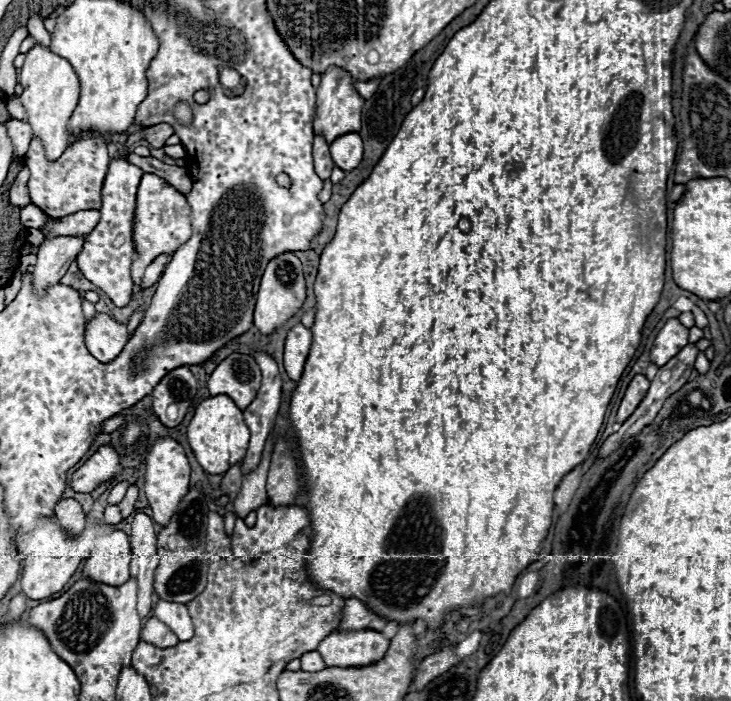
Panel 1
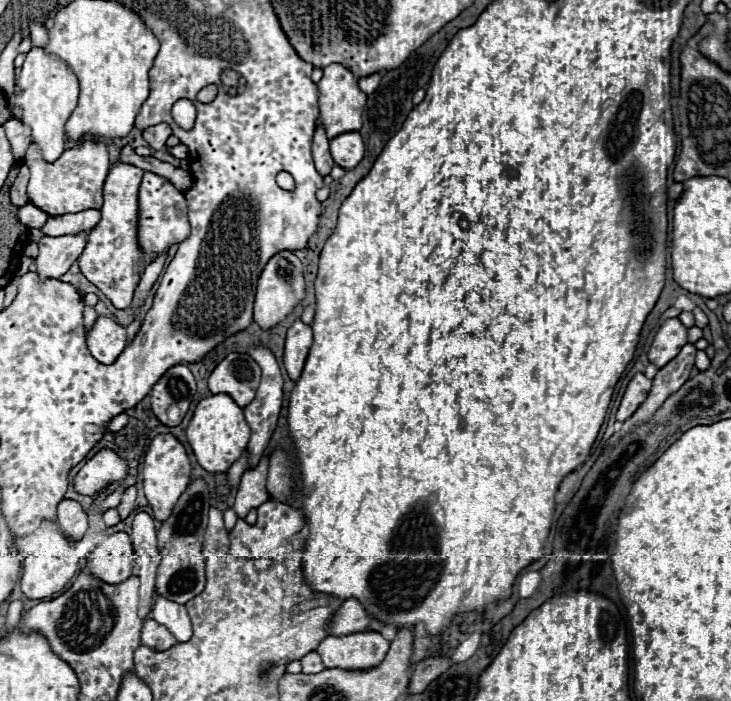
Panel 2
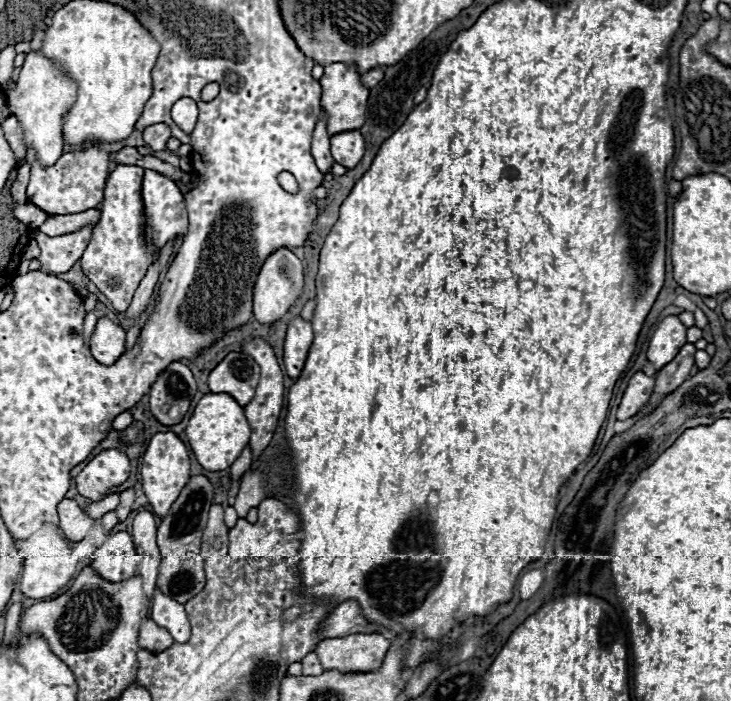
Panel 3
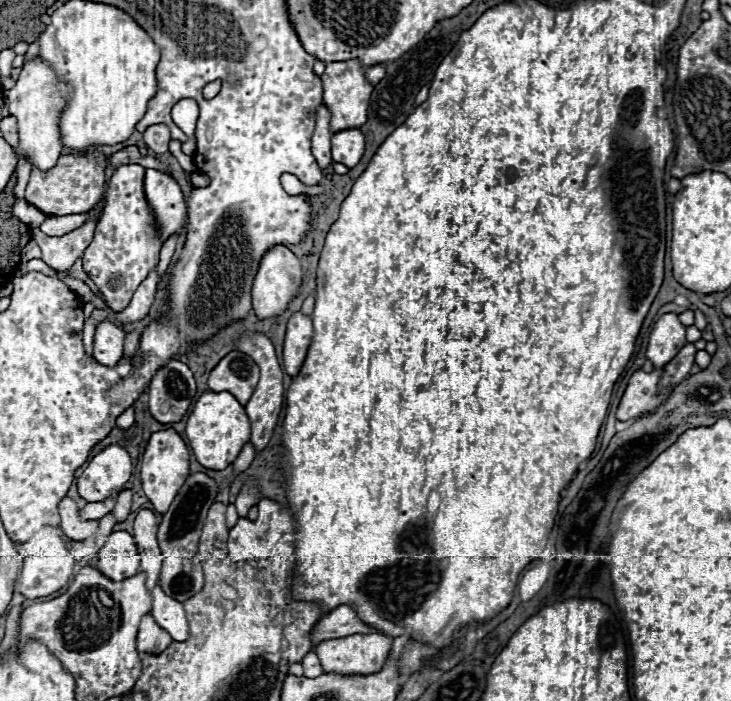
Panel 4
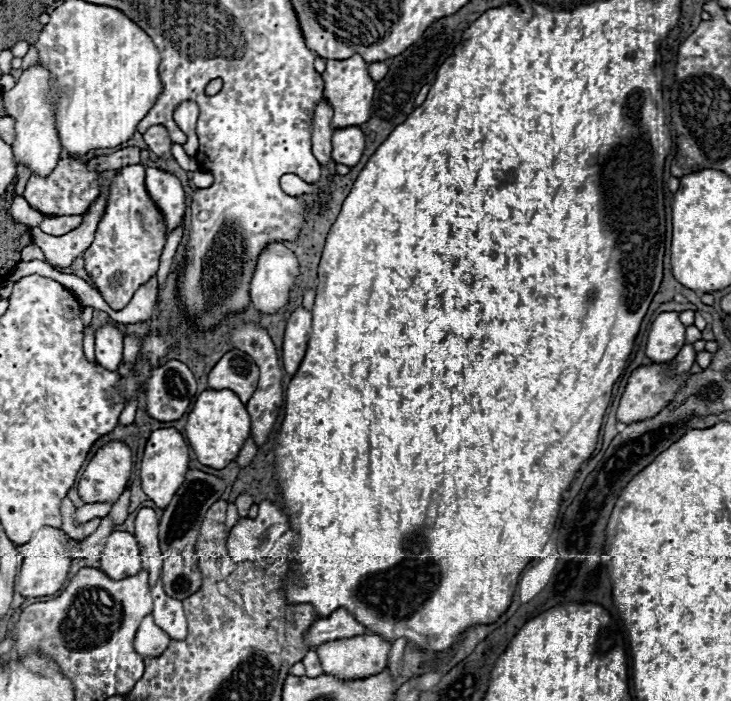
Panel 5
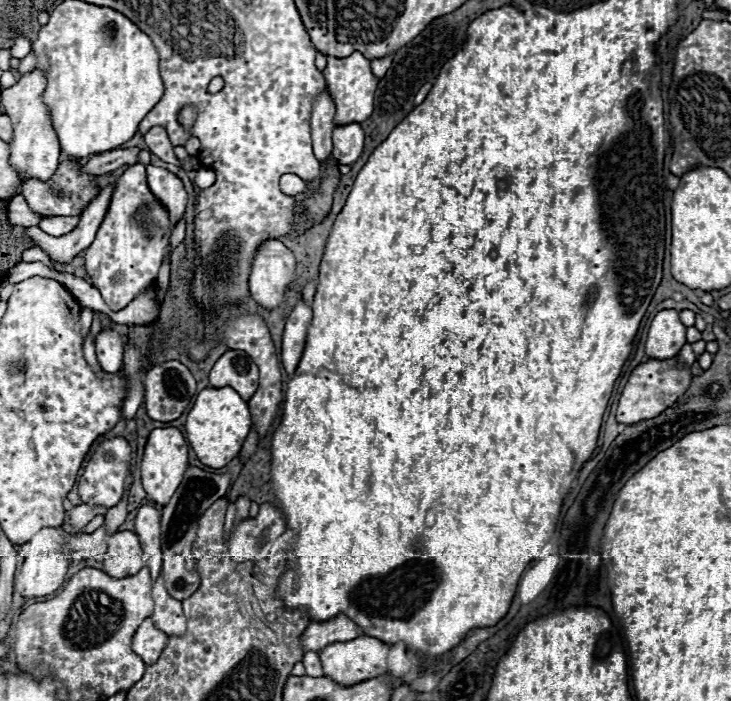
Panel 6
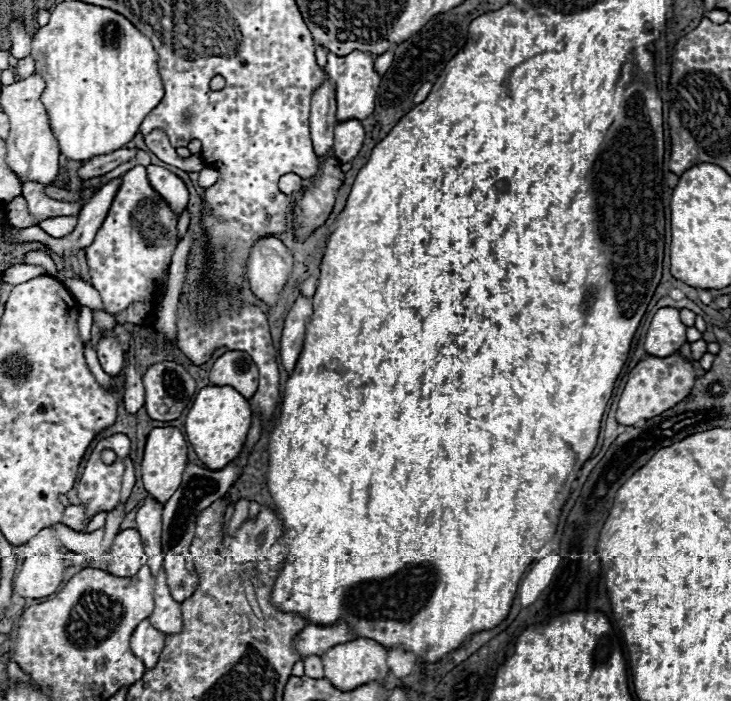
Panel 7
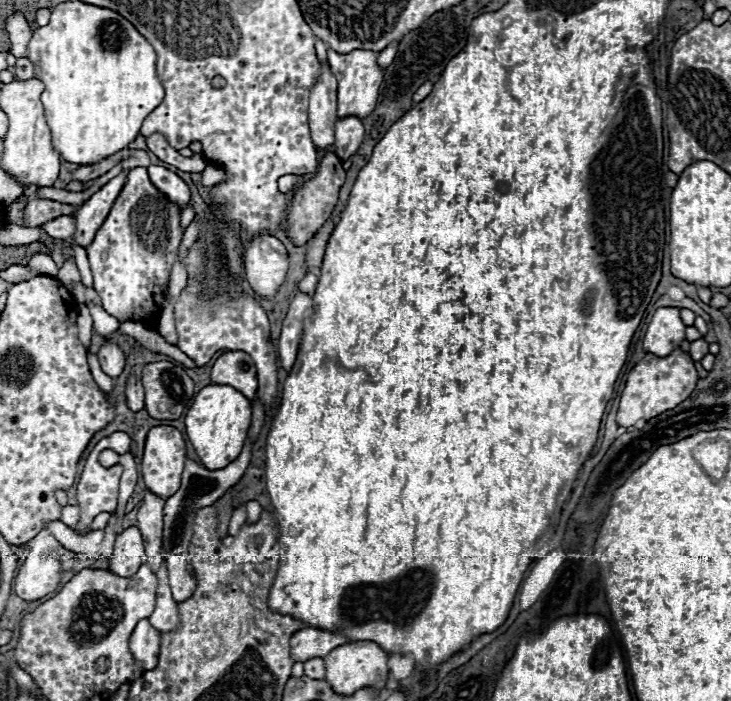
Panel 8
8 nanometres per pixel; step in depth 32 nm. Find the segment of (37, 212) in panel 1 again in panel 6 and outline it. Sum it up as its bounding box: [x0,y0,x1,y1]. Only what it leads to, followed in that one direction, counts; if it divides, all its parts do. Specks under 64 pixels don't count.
[8,194,40,228]

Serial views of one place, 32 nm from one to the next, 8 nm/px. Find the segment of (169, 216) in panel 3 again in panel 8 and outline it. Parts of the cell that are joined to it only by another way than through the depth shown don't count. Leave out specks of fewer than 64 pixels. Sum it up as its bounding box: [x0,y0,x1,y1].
[148,166,190,206]

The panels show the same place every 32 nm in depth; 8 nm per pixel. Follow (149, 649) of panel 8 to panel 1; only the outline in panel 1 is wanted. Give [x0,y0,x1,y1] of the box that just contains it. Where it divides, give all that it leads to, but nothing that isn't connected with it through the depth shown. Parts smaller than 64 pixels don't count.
[142,618,178,648]

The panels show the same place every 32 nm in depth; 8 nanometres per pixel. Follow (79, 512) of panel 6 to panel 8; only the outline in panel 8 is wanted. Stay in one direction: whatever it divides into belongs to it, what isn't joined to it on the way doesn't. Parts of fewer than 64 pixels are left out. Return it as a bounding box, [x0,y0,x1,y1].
[60,506,78,526]

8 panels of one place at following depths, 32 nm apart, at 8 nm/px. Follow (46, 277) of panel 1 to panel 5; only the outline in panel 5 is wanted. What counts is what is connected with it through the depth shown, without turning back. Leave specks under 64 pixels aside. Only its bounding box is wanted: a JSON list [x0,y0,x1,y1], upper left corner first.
[28,190,108,268]

